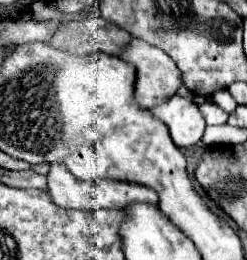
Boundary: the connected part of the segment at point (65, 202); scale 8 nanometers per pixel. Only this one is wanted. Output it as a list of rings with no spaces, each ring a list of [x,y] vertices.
[[[53,163],[51,171],[47,175],[49,181],[49,195],[53,197],[53,203],[65,209],[125,209],[133,203],[159,203],[159,197],[153,189],[135,185],[135,183],[123,183],[123,181],[111,181],[111,179],[97,179],[97,181],[81,181],[77,179],[65,165]]]

